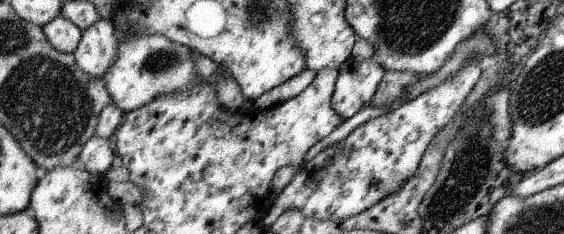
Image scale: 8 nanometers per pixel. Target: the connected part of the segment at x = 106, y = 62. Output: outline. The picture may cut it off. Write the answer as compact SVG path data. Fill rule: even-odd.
M100 20L83 32L83 40L75 53L79 67L92 77L105 79L119 60L119 40L115 21Z

